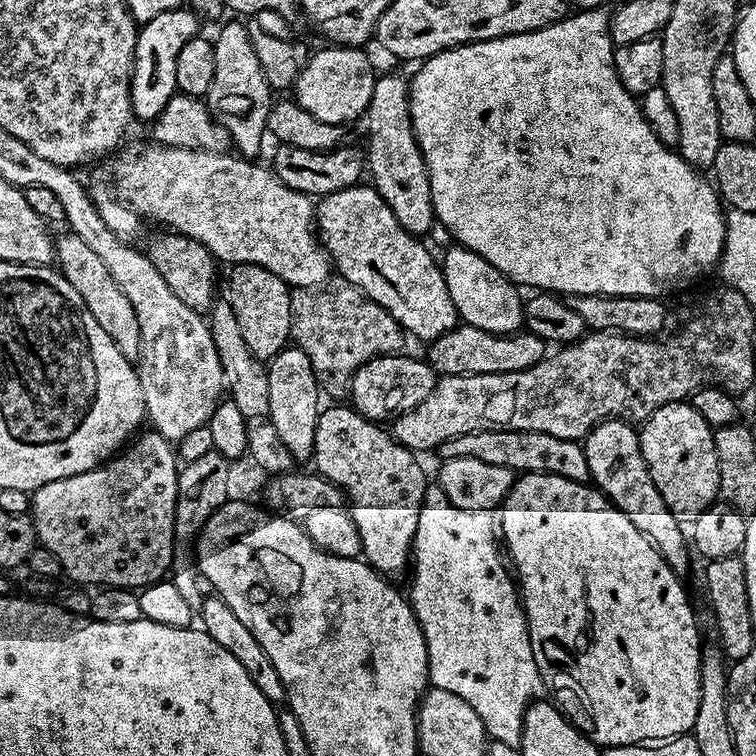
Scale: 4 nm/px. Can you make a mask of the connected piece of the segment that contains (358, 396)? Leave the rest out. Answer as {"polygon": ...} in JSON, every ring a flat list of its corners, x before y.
{"polygon":[[372,354,367,358,361,358,345,377,344,383,346,384,340,392,341,398,344,399,342,408,343,411,367,424,392,426,408,413,410,406,414,406,414,402,418,402,418,398,422,398,422,394,426,394,426,390,430,390,434,377,423,365,417,364,415,359,408,357,407,360,404,356,380,355,384,354]]}

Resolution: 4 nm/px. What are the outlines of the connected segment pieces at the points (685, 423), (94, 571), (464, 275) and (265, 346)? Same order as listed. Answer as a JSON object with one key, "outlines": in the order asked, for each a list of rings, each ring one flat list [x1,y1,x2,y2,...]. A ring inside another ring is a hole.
{"outlines":[[[677,402,662,406,647,422,640,425,635,438,638,458,642,458,642,470,646,470,646,478,650,478,650,486,654,486,658,498,666,502,672,513,681,518,694,518,702,514,702,510,706,510,711,504,717,503,720,483,718,454,714,450,714,429,698,410,692,408,691,403]],[[150,434,138,440,96,471,62,478,35,493,34,515,43,547,58,554,65,573,77,582,152,582,168,560,178,462,163,437]],[[463,250,453,251,446,268,446,283,453,313,463,323,500,339,511,339,529,331,528,304,520,297,521,289,515,280,508,280,495,272,486,262]],[[233,260,227,268,226,291,230,306,234,306,234,318,238,318,238,326,242,329,242,338,246,338,246,346,258,357,275,357,290,336,292,288,289,281,274,270,249,260]]]}

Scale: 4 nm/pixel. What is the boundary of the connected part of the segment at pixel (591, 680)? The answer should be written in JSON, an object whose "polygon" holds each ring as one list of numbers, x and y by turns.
{"polygon":[[532,474,521,479,520,486,506,505,508,512,508,536,512,539,512,552,516,555,516,568,520,571,518,592,522,597,526,626,530,626,530,650,534,650,534,662,539,679,548,684,556,680,556,672,564,676,572,692,580,691,588,699,588,708,596,719,596,740,600,746,642,744,663,746,669,740,691,733,694,718,698,718,700,701,700,632,696,629,696,616,688,605,688,596,680,585,681,577,669,572,652,547,626,522,622,514,591,483,579,480,563,480,557,476]]}

